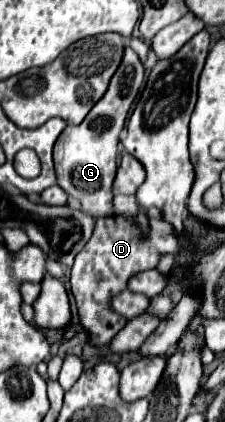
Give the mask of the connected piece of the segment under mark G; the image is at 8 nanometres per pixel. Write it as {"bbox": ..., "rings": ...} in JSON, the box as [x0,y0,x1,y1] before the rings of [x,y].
{"bbox":[54,40,144,218],"rings":[[[124,40],[124,56],[118,72],[112,76],[106,94],[96,102],[88,116],[78,126],[66,126],[54,144],[54,166],[58,186],[72,198],[80,200],[82,208],[94,218],[112,214],[112,182],[116,178],[116,156],[118,156],[118,134],[124,128],[128,110],[138,94],[144,78],[144,66],[138,54]]]}

